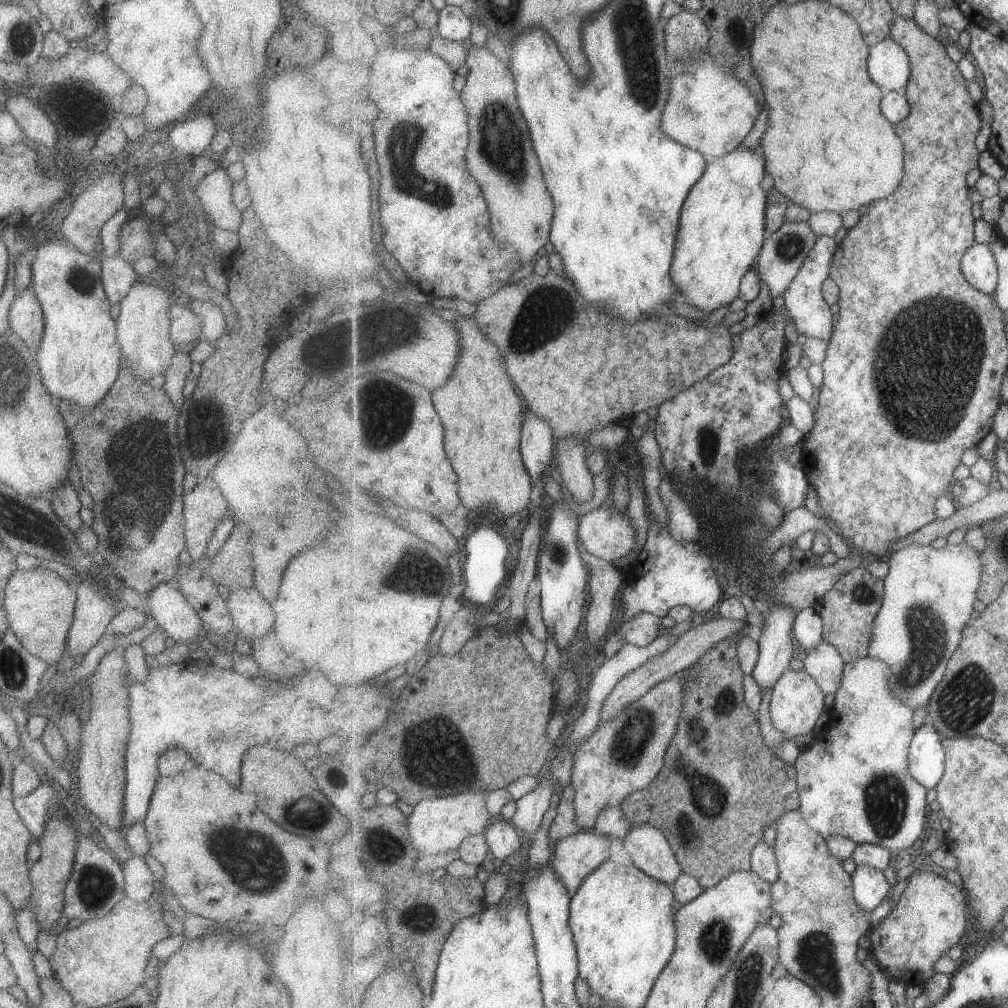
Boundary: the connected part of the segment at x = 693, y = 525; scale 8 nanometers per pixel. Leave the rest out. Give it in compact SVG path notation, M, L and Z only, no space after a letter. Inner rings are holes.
M665 473L660 484L660 493L662 502L667 508L672 535L678 541L696 543L704 526L695 512L687 506L684 498L676 491L673 480Z

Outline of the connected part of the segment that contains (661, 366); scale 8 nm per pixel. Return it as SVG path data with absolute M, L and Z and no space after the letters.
M549 270L544 276L532 272L529 276L515 283L509 283L493 296L477 304L477 311L474 316L479 323L481 332L487 338L490 338L504 354L508 373L511 375L520 396L525 400L527 408L549 423L549 426L553 429L555 441L560 441L570 435L576 435L581 441L587 442L587 436L593 430L599 430L600 428L605 428L605 426L611 426L611 424L619 425L619 423L626 419L633 419L635 414L639 414L643 410L657 409L665 401L676 397L684 390L691 388L691 386L709 376L716 368L727 364L734 355L734 336L731 335L729 326L725 323L721 322L721 324L712 328L701 328L695 320L679 316L667 308L663 309L660 313L643 317L634 323L623 321L621 317L614 317L606 313L599 305L589 302L578 291L573 280L565 274L565 270L561 274Z

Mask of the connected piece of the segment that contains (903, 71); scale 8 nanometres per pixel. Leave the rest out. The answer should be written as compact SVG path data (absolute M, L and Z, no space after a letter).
M893 38L870 47L868 69L871 78L885 93L904 92L912 76L909 53Z

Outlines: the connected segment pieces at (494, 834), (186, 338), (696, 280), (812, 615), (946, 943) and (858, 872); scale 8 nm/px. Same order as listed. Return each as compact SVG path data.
M497 817L491 821L485 832L490 852L499 860L507 860L520 850L522 836L511 821Z
M185 305L170 306L169 311L170 328L169 334L173 346L199 342L201 339L201 319Z
M739 146L729 154L717 157L713 161L708 162L705 174L699 181L697 181L697 184L693 186L689 193L688 200L684 202L684 208L682 209L680 220L680 229L677 235L676 256L672 262L671 274L673 282L676 283L680 294L683 295L684 298L687 298L694 307L699 307L703 311L710 313L713 312L713 310L717 310L717 308L731 304L735 298L740 296L743 277L749 272L755 259L758 258L767 237L766 222L768 218L766 217L766 213L768 212L768 192L763 190L763 186L761 186L761 182L763 182L763 178L765 178L765 171L766 157L764 154L759 154L757 149L753 151L749 150L749 147Z
M817 607L803 610L796 616L793 636L805 650L816 647L823 641L824 622Z
M916 869L910 878L907 888L902 892L891 913L872 928L868 936L872 944L869 954L888 980L922 987L927 980L935 976L935 964L949 952L949 948L957 946L963 940L971 912L966 892L946 879L939 870L936 873L935 871L928 873Z
M861 865L852 874L854 895L859 906L867 912L875 910L890 896L891 887L885 872L871 865Z

